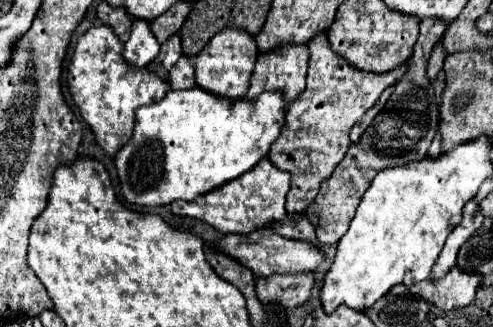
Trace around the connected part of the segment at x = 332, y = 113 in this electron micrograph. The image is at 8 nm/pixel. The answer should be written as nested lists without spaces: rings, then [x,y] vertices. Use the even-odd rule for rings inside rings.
[[[316,35],[310,43],[310,67],[306,77],[304,93],[286,107],[286,125],[280,131],[280,139],[272,143],[268,159],[282,171],[292,175],[292,187],[286,199],[288,215],[302,215],[308,205],[318,195],[320,183],[332,175],[336,165],[342,161],[350,147],[350,131],[360,121],[360,117],[376,103],[380,93],[394,85],[408,65],[400,65],[384,75],[366,73],[350,67],[342,57],[338,57],[326,39],[326,35]]]

